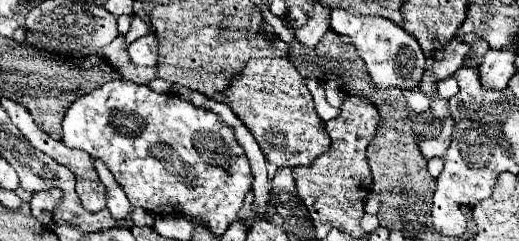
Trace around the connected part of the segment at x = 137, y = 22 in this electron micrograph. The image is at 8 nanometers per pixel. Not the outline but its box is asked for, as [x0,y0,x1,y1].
[123,16,149,46]

